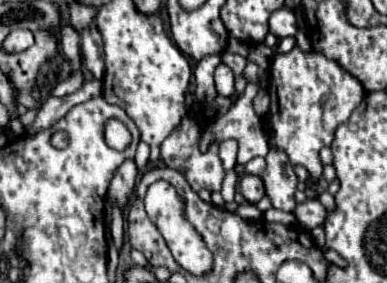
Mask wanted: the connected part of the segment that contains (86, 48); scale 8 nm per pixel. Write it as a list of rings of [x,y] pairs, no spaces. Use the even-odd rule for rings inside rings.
[[[92,24],[82,32],[82,40],[80,40],[80,48],[82,48],[82,62],[84,66],[92,72],[92,76],[96,80],[102,80],[104,76],[104,60],[102,60],[102,38],[98,28]]]

